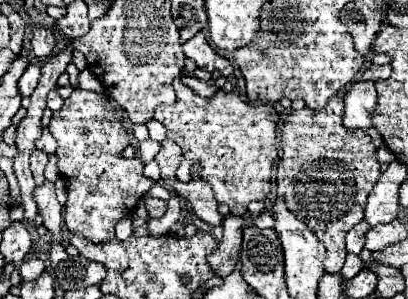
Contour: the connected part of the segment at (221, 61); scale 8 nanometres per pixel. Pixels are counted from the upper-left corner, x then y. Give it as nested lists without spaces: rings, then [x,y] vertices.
[[[196,33],[190,41],[186,41],[184,45],[182,45],[182,49],[184,49],[184,55],[188,57],[188,59],[192,59],[200,69],[204,69],[204,71],[220,71],[224,77],[228,77],[228,75],[232,75],[232,63],[228,61],[228,59],[224,59],[224,57],[220,57],[210,45],[208,45],[208,41],[204,39],[204,33]]]

